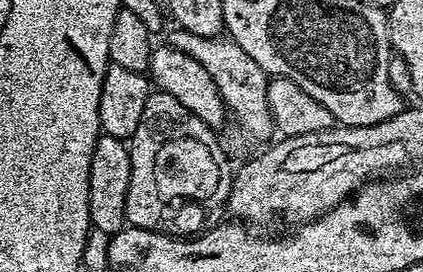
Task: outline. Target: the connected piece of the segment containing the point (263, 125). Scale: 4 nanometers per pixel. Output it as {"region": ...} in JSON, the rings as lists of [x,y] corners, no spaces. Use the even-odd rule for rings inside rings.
{"region":[[[175,28],[175,31],[169,34],[165,38],[166,45],[185,52],[185,56],[193,56],[193,60],[197,60],[197,64],[201,64],[201,68],[205,68],[205,72],[213,76],[213,84],[217,84],[217,92],[223,98],[223,105],[229,108],[230,117],[232,119],[235,117],[235,131],[231,134],[232,147],[230,146],[230,149],[255,152],[264,144],[270,143],[271,134],[276,133],[276,128],[269,112],[267,96],[269,75],[260,68],[257,60],[253,60],[249,52],[242,50],[227,36],[206,38],[182,28]]]}

